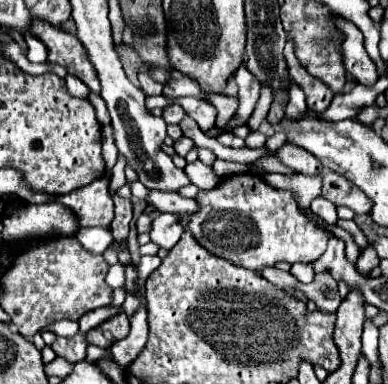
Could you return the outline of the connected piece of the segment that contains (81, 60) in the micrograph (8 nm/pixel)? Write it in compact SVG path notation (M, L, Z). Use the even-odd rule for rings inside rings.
M33 18L31 32L47 46L49 50L49 62L57 62L67 68L69 74L77 76L81 82L89 86L91 92L99 92L99 78L95 74L95 68L91 66L87 58L87 50L83 44L71 36L65 30L59 30L59 26L51 26L39 18Z

